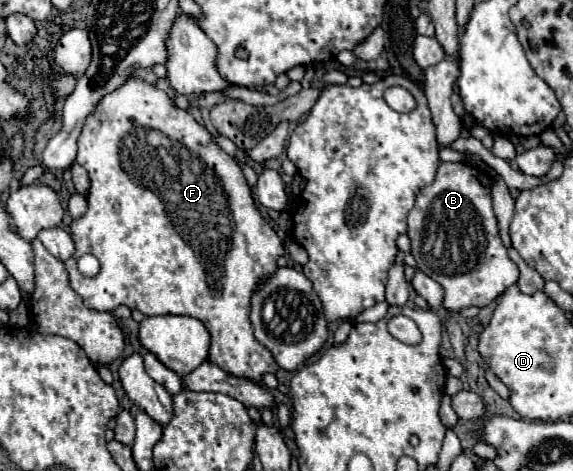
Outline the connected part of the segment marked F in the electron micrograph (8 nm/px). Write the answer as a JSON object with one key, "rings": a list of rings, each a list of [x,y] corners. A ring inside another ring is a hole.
{"rings":[[[127,80],[121,88],[117,88],[115,92],[103,96],[103,100],[97,104],[95,112],[85,120],[83,132],[79,136],[79,152],[75,162],[79,162],[87,172],[89,172],[89,180],[91,180],[91,188],[87,192],[87,212],[81,218],[75,218],[71,222],[71,238],[75,242],[75,254],[65,262],[65,268],[69,272],[69,282],[71,288],[83,298],[83,302],[99,312],[113,312],[117,306],[127,306],[131,310],[139,310],[147,316],[157,316],[157,314],[177,314],[177,316],[193,316],[197,320],[201,320],[205,324],[205,328],[211,334],[211,346],[209,346],[209,360],[213,364],[217,364],[221,370],[225,370],[231,376],[237,378],[247,378],[251,382],[261,384],[263,374],[271,372],[277,374],[279,366],[275,364],[271,352],[267,352],[267,348],[263,348],[253,332],[251,332],[251,322],[249,322],[249,298],[253,294],[253,288],[257,286],[257,278],[275,272],[277,268],[277,258],[283,256],[283,242],[279,240],[279,236],[275,234],[275,230],[269,226],[269,222],[259,214],[259,210],[255,208],[255,202],[251,198],[251,190],[247,186],[247,180],[241,172],[241,168],[237,166],[237,162],[225,154],[215,142],[213,136],[207,132],[205,126],[201,126],[199,122],[193,120],[193,116],[187,110],[175,108],[171,98],[147,84],[145,80]],[[85,254],[93,254],[99,258],[101,270],[97,276],[93,278],[85,278],[83,274],[79,274],[77,270],[77,260]]]}

